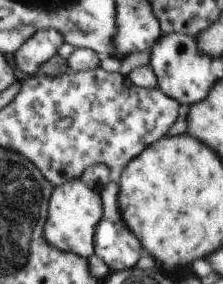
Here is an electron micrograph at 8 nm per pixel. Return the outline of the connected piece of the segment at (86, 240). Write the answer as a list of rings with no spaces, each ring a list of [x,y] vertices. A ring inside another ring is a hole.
[[[73,179],[68,183],[56,186],[48,203],[48,217],[44,225],[44,239],[50,247],[58,251],[73,253],[88,259],[95,254],[95,229],[102,219],[102,198],[97,191],[89,188],[81,179]]]

